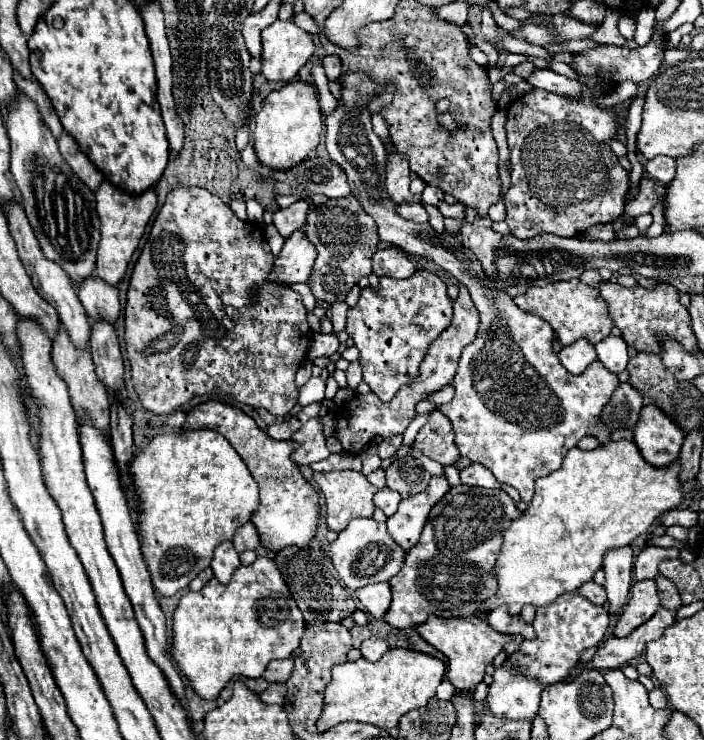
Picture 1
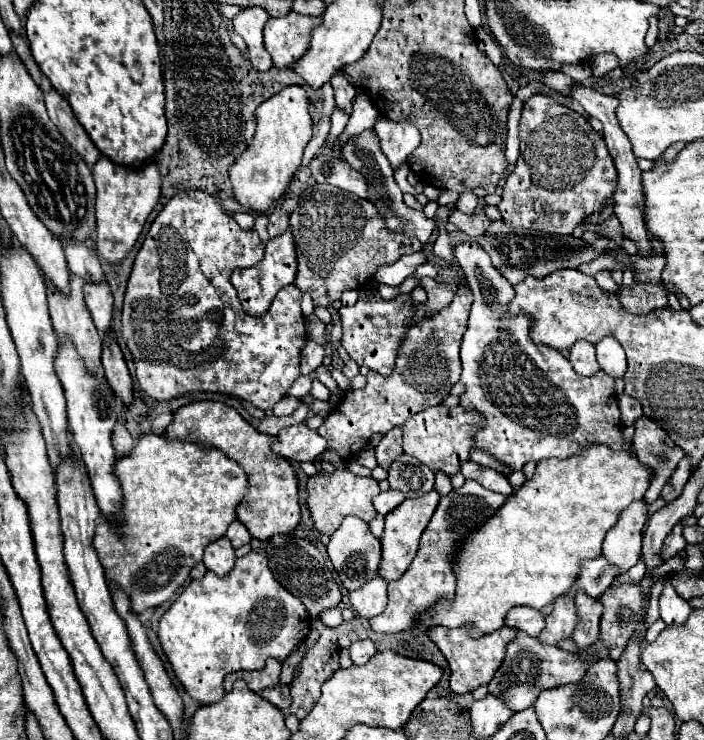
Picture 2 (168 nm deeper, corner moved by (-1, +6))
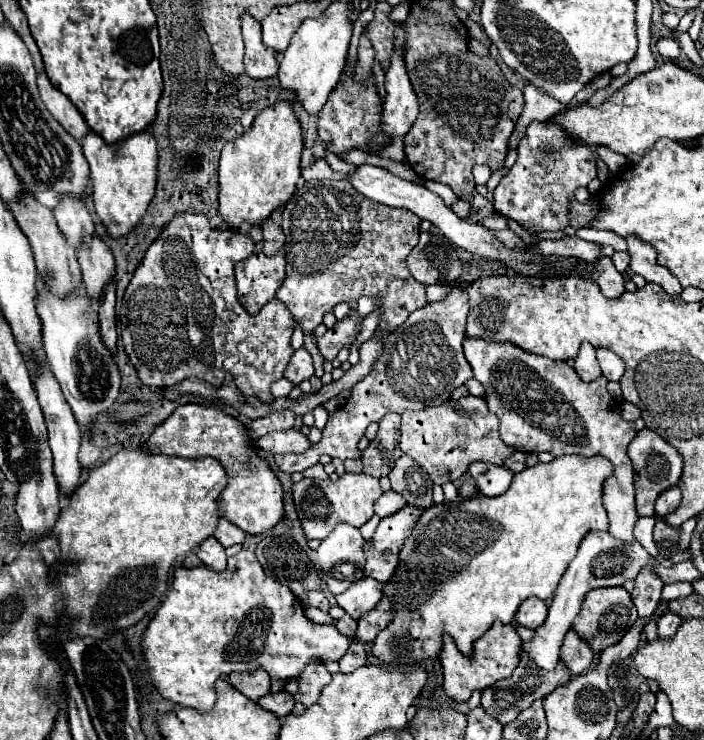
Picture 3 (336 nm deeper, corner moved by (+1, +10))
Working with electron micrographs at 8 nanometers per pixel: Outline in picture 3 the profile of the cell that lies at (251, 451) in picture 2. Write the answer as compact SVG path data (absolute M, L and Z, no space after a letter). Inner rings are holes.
M203 405L177 407L173 415L153 431L147 441L147 449L149 453L179 455L185 459L217 459L227 473L227 485L217 501L219 513L245 533L265 533L283 519L283 489L279 479L275 477L271 467L255 455L253 443L245 435L245 427L231 415L225 415L221 409Z

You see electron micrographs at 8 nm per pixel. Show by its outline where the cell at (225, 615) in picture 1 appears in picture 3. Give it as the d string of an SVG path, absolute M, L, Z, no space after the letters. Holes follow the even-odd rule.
M243 549L229 557L227 569L221 573L199 565L193 569L175 569L173 577L165 601L149 621L141 639L141 653L147 661L151 683L161 697L171 703L207 713L215 705L217 697L213 683L221 675L233 671L255 671L261 667L269 673L271 681L297 679L309 661L339 661L349 649L349 639L339 633L335 625L317 625L305 617L301 601L293 597L289 587L271 579L263 571L253 551Z

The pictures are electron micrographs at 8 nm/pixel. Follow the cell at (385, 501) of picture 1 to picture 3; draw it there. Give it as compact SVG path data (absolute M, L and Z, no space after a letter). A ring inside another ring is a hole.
M387 491L383 493L377 501L375 501L375 513L379 517L389 517L393 513L397 513L399 509L403 509L407 505L407 501L401 497L401 493L395 491Z

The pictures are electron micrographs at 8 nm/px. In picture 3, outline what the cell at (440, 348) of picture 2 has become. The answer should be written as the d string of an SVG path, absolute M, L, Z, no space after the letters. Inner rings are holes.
M461 289L451 291L439 303L429 303L427 307L413 311L407 321L383 341L383 351L389 351L389 373L385 357L379 357L373 363L371 373L351 389L351 399L347 401L347 405L329 415L321 441L315 443L309 451L295 457L277 455L275 463L279 465L279 469L285 473L305 471L307 467L313 467L323 453L339 459L359 459L361 451L357 449L357 443L369 423L381 421L385 413L427 409L449 401L451 393L473 377L471 365L463 355L467 311L467 293Z

